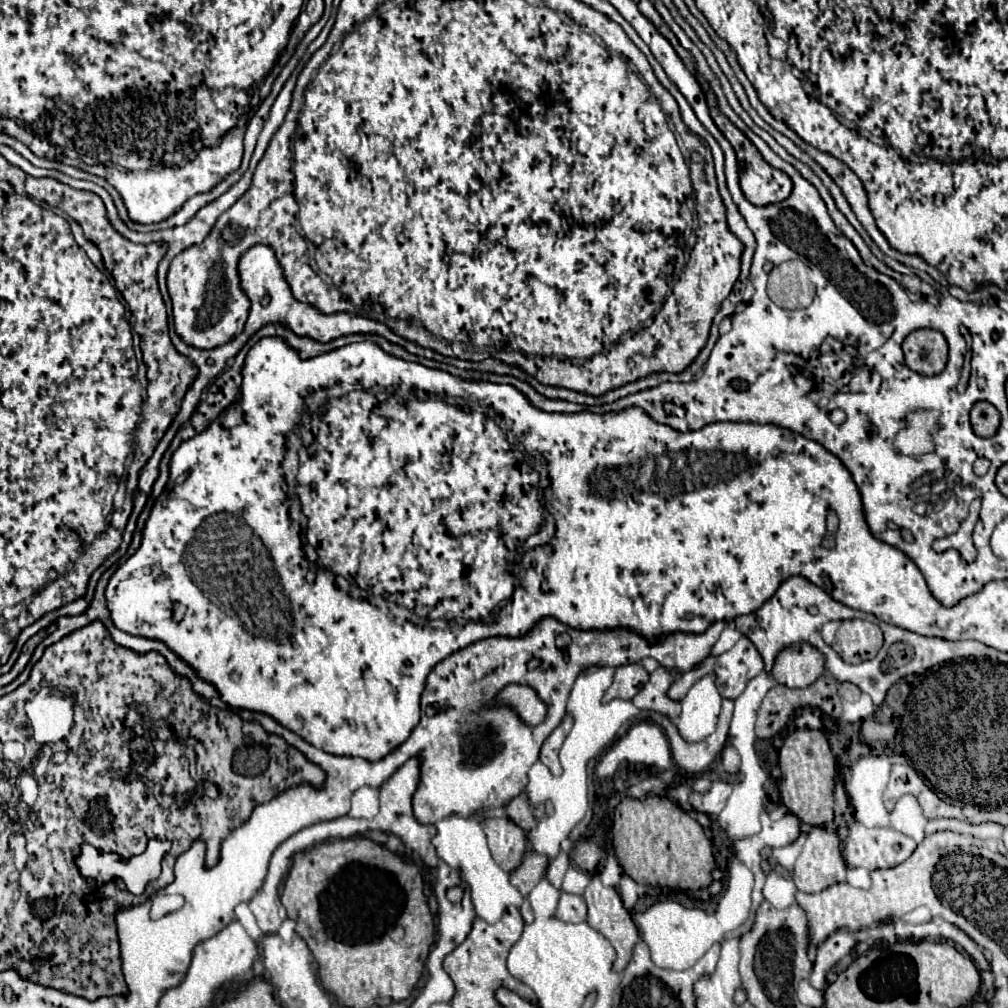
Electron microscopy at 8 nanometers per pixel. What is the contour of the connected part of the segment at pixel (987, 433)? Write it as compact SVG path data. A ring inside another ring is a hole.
M978 401L970 411L970 423L978 437L992 437L1000 427L1000 413L994 405Z

